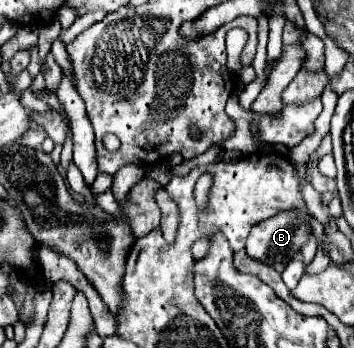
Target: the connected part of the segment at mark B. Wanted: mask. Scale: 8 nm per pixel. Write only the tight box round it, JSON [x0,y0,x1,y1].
[246,209,312,273]

